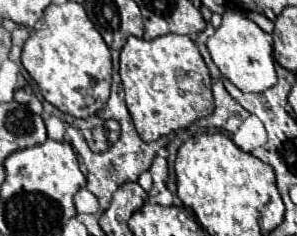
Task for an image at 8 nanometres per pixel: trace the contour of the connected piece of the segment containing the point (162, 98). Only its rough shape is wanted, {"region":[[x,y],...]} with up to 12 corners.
{"region":[[130,36],[128,112],[154,142],[214,112],[188,36]]}

